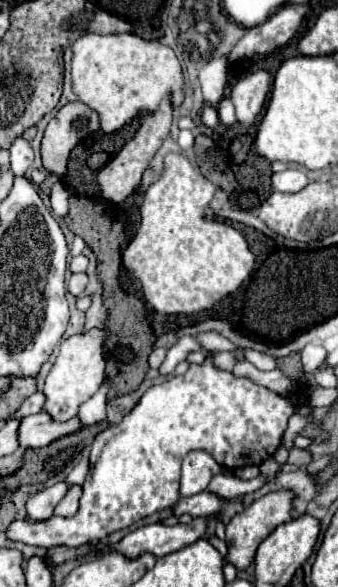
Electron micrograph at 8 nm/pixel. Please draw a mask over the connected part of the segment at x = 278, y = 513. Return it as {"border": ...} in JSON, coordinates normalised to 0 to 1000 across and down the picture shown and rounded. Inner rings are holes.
{"border":[[[814,836],[796,840],[772,850],[760,850],[754,857],[743,857],[719,874],[695,877],[666,905],[666,925],[672,925],[672,949],[666,959],[683,959],[701,973],[725,973],[749,949],[754,939],[766,932],[766,925],[831,891],[849,891],[861,884],[861,843],[849,843],[849,836]]]}

